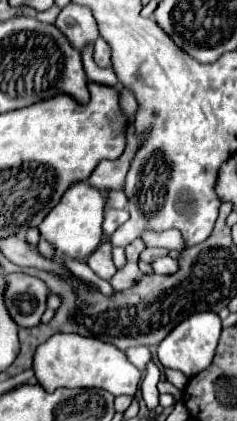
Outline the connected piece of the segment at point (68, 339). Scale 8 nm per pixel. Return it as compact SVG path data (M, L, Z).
M55 334L43 342L33 358L33 370L39 384L45 390L63 388L103 388L113 396L135 396L141 384L141 370L127 362L125 352L119 352L117 346L99 342L95 338L85 338L79 334Z

